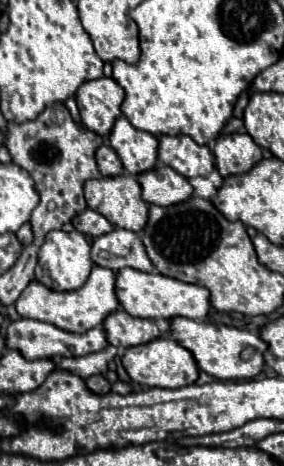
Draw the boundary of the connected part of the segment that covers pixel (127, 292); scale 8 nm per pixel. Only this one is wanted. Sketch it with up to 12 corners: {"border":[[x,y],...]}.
{"border":[[116,273],[116,297],[144,319],[210,311],[206,287],[162,273]]}

